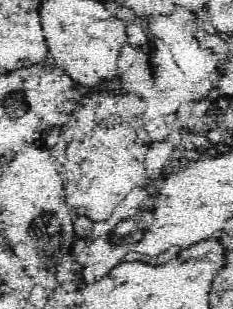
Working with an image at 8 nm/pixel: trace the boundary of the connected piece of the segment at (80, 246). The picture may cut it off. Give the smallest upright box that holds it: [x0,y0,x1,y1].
[73,238,87,268]

